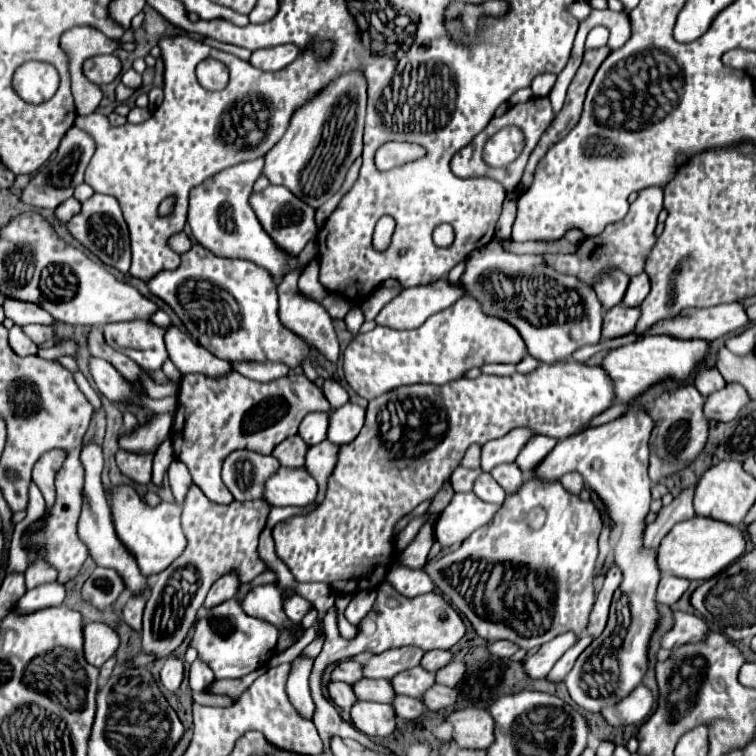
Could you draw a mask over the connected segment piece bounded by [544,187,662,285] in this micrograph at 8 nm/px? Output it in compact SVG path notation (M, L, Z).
M662 187L642 189L638 193L636 201L630 205L628 215L622 221L618 221L614 225L608 225L602 235L598 235L594 239L588 239L588 243L584 241L580 245L578 253L574 253L574 255L544 255L546 263L550 263L550 267L554 267L556 271L562 271L566 275L574 275L578 279L584 279L590 285L592 285L596 275L606 273L610 267L622 269L630 277L638 275L638 273L644 271L644 259L656 243L654 229L656 229L656 221L658 221L660 211L662 211Z

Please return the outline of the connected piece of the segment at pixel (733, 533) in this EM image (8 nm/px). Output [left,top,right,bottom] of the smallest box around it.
[656,517,746,581]

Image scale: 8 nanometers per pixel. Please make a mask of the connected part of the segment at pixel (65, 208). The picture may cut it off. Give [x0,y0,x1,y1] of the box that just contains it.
[56,197,82,223]

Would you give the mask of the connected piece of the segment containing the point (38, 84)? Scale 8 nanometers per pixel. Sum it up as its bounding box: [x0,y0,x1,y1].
[12,61,58,105]

